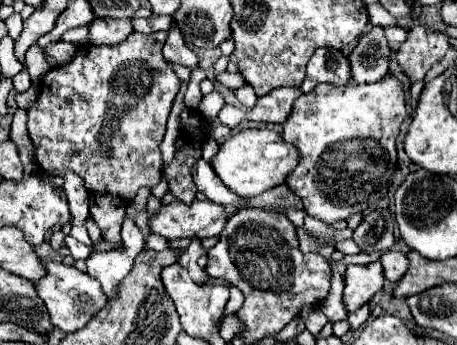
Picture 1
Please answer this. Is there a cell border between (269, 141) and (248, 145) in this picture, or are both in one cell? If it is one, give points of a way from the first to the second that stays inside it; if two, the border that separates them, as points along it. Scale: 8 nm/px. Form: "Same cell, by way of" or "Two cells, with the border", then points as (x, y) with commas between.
Same cell, by way of (257, 138)

